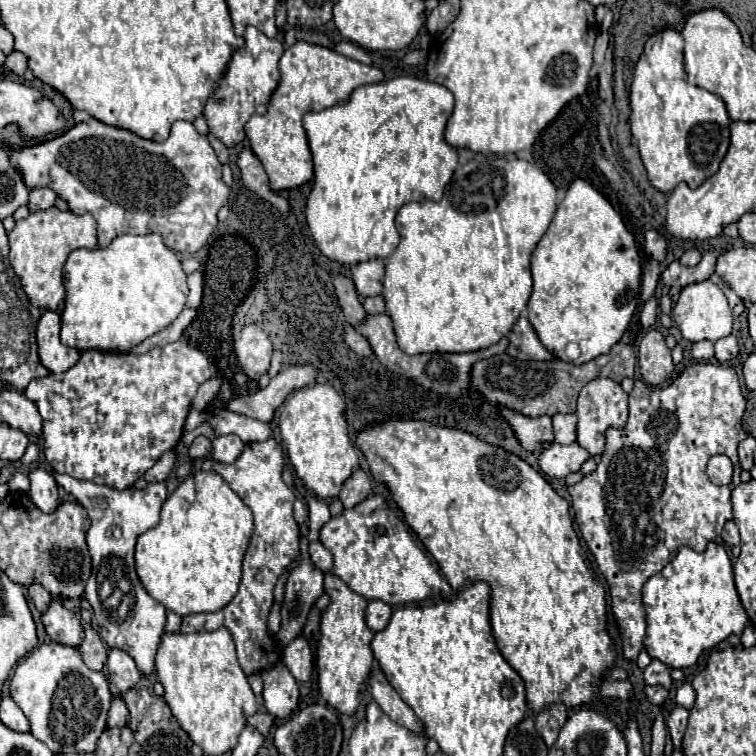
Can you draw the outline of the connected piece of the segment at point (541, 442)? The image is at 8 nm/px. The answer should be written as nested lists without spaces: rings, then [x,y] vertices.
[[[498,405],[498,411],[504,417],[504,421],[512,427],[512,431],[524,451],[528,451],[528,453],[544,451],[554,441],[550,417],[526,417],[504,405]]]

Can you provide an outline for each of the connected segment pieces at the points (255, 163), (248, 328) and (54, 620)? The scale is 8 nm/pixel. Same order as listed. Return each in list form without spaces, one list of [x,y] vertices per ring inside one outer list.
[[[244,149],[240,153],[238,167],[240,167],[240,173],[242,173],[242,181],[244,181],[244,185],[250,191],[254,191],[258,197],[262,197],[272,207],[276,207],[282,215],[288,215],[290,213],[288,201],[282,195],[278,195],[276,191],[272,191],[270,181],[268,181],[268,175],[266,175],[262,163],[254,157],[254,153],[250,149]]]
[[[256,323],[244,325],[240,339],[234,343],[234,351],[244,373],[250,379],[258,381],[258,377],[270,369],[272,341],[266,335],[266,331]]]
[[[52,601],[48,607],[48,613],[42,617],[42,623],[46,627],[46,633],[52,641],[80,647],[84,641],[84,627],[82,621],[68,611],[60,601]]]

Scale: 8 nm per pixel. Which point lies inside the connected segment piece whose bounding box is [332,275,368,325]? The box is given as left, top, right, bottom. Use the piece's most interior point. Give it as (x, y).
(347, 297)

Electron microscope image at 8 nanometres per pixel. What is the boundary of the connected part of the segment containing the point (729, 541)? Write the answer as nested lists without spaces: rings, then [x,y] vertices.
[[[728,521],[722,529],[722,539],[726,545],[740,545],[740,535],[738,535],[738,527],[734,525],[734,521]]]

